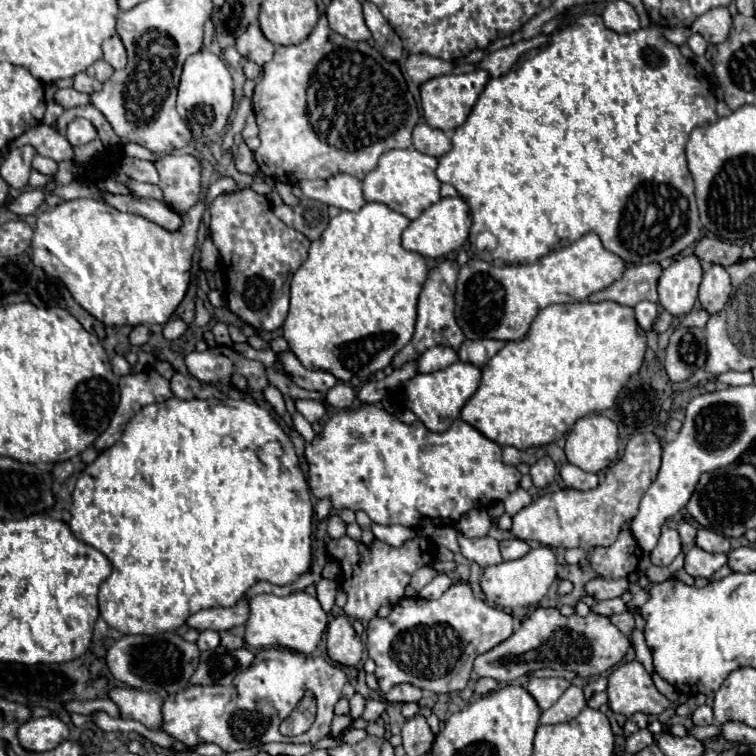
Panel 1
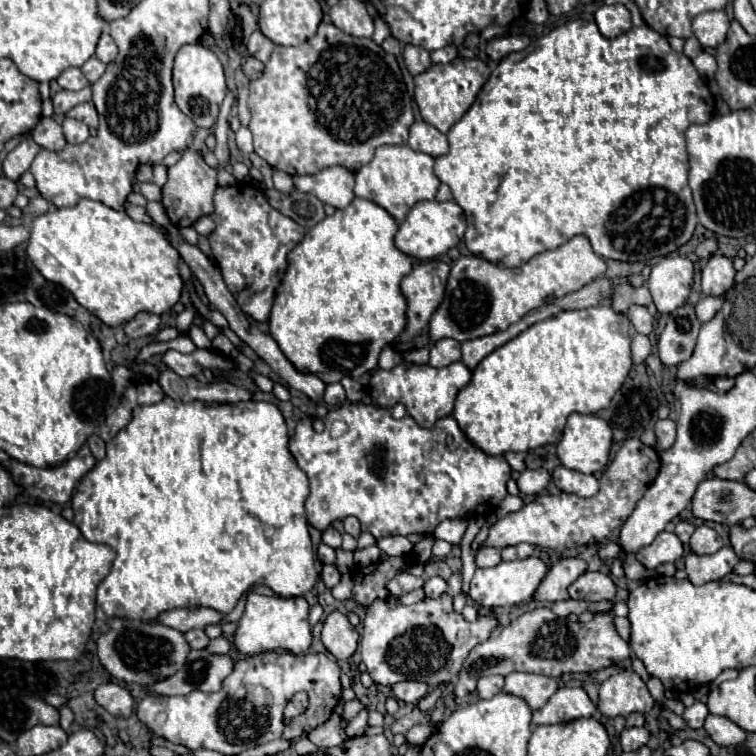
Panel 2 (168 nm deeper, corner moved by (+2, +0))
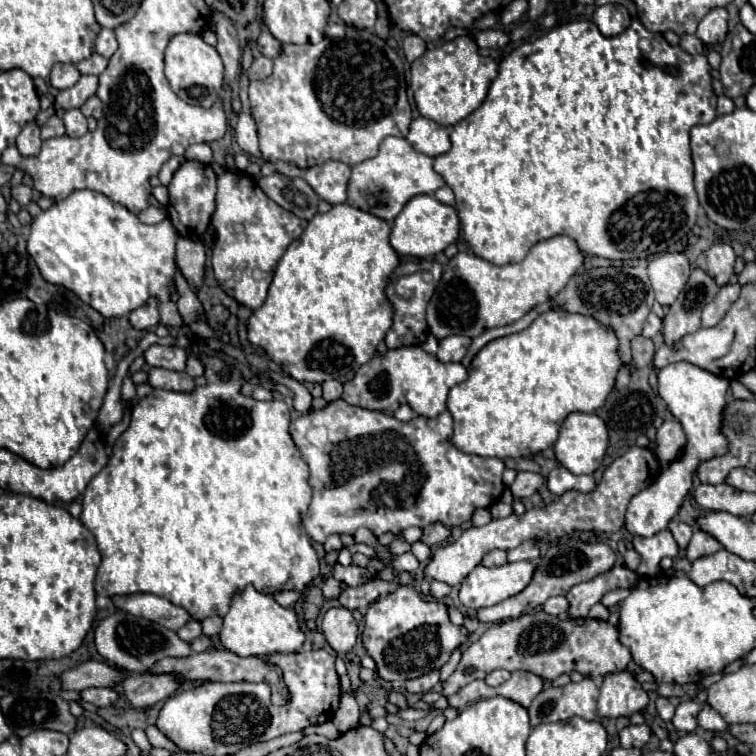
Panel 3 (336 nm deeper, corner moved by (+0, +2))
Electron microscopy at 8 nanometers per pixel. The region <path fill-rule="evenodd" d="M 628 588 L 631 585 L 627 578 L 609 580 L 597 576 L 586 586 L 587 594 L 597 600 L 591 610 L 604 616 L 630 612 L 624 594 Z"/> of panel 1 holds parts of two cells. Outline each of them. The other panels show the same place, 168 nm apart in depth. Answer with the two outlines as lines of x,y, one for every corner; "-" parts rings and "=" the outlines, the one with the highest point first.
599,576
589,581
586,586
587,594
597,601
626,597
627,594
624,593
628,588
631,589
631,585
627,578
609,580
=
626,597
597,601
591,610
595,611
596,614
604,616
630,612
630,609
628,609

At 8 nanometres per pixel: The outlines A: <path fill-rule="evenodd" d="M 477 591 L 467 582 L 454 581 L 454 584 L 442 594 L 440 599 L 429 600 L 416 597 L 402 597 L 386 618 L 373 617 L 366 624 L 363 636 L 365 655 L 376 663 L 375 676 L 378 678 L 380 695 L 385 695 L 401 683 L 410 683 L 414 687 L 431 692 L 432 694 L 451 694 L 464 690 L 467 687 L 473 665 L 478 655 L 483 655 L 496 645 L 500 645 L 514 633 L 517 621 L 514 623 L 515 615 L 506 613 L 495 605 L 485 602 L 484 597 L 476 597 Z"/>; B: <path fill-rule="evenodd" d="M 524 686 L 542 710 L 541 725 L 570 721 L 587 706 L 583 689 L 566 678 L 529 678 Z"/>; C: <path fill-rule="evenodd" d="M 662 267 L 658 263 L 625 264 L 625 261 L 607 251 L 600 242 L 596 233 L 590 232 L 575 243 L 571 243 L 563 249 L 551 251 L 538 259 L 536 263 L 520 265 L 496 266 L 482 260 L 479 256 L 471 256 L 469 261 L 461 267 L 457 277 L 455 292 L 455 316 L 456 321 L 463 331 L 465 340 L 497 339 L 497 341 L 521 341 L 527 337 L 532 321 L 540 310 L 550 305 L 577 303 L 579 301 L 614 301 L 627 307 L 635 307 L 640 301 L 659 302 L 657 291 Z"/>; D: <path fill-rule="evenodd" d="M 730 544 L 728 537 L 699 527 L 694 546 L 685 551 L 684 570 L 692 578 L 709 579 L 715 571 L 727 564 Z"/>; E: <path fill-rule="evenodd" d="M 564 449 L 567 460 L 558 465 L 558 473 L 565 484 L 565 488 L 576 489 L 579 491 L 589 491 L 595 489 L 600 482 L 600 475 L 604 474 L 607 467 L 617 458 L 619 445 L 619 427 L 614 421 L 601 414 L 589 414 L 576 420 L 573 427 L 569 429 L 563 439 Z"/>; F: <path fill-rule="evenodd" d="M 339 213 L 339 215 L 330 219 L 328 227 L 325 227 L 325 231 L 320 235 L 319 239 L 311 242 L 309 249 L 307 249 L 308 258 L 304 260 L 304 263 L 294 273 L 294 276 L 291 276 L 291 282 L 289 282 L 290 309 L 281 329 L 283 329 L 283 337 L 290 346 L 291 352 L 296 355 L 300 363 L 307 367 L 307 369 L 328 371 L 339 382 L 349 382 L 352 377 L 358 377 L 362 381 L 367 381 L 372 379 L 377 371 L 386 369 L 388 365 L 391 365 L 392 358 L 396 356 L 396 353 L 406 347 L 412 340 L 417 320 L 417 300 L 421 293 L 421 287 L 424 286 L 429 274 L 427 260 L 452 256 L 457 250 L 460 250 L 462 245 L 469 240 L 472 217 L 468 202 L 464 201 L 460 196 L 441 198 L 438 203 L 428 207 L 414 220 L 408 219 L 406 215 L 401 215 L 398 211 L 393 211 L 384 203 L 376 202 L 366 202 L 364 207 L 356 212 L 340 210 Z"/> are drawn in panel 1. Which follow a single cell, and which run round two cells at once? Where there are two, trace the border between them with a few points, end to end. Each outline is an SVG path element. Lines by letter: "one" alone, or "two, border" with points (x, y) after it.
A: one
B: two, border (571, 684), (550, 706), (542, 710)
C: two, border (628, 265), (623, 270), (623, 274), (610, 286), (594, 292), (589, 299)
D: two, border (694, 544), (709, 552), (724, 552), (726, 554)
E: two, border (566, 461), (583, 469), (599, 475)
F: two, border (411, 220), (401, 232), (400, 242), (408, 250), (419, 252), (427, 259)

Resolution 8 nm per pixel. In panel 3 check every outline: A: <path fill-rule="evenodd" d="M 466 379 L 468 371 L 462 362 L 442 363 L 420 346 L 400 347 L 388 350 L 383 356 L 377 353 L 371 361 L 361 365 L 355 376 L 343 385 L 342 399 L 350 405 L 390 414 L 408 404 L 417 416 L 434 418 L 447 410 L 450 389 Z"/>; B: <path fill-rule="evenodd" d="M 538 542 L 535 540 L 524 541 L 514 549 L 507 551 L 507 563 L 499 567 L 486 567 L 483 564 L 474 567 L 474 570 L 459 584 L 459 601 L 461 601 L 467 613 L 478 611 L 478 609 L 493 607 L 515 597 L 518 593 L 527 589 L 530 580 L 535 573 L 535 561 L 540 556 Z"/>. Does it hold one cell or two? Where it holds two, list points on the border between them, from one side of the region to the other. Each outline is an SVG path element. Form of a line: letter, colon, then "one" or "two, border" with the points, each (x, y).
A: one
B: two, border (534, 561), (523, 559), (507, 562)

